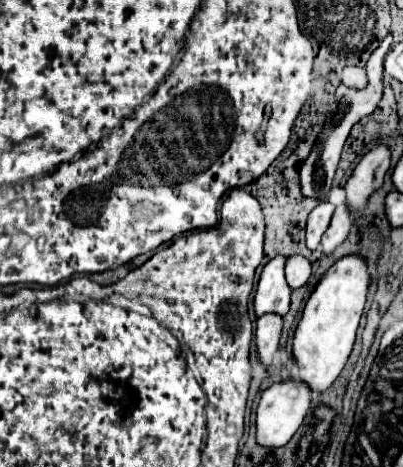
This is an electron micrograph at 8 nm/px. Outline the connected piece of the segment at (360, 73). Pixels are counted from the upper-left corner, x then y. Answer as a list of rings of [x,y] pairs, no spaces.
[[[345,67],[343,69],[343,83],[351,89],[365,89],[367,73],[363,67]]]

